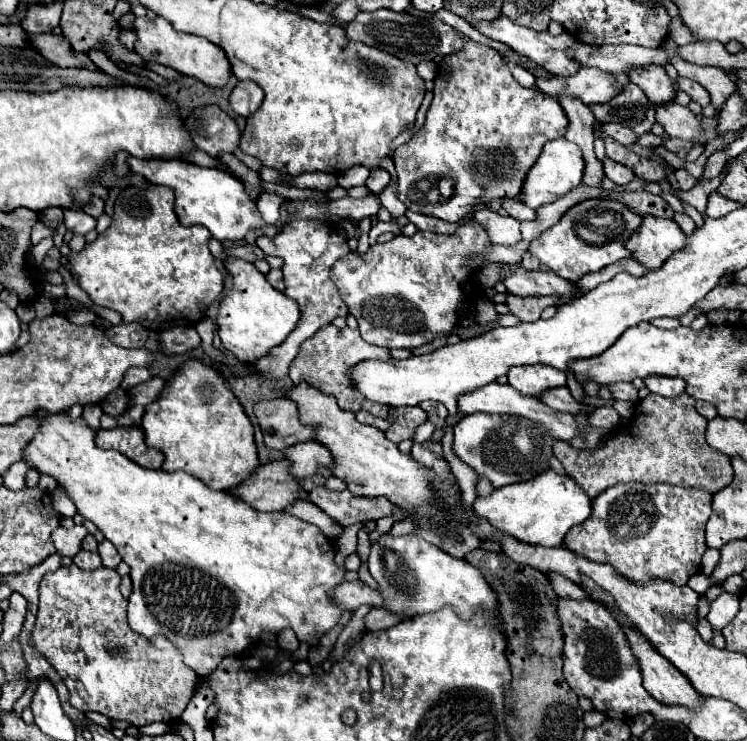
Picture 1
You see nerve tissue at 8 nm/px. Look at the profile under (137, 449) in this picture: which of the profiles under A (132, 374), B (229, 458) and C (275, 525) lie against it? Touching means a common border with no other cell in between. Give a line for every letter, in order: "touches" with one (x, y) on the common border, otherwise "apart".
A: apart
B: touches (151, 446)
C: touches (123, 454)

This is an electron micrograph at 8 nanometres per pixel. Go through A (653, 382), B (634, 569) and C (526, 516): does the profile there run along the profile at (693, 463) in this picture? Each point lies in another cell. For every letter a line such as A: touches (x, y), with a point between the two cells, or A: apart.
A: touches (665, 396)
B: touches (655, 482)
C: touches (579, 485)

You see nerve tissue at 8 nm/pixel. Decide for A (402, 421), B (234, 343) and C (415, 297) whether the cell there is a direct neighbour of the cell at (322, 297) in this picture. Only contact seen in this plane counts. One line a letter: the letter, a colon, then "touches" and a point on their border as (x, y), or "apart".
A: apart
B: touches (291, 332)
C: touches (336, 285)

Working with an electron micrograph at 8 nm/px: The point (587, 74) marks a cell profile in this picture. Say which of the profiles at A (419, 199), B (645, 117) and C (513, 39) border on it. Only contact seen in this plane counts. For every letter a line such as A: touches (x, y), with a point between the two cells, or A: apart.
A: touches (548, 95)
B: touches (608, 101)
C: touches (567, 76)

